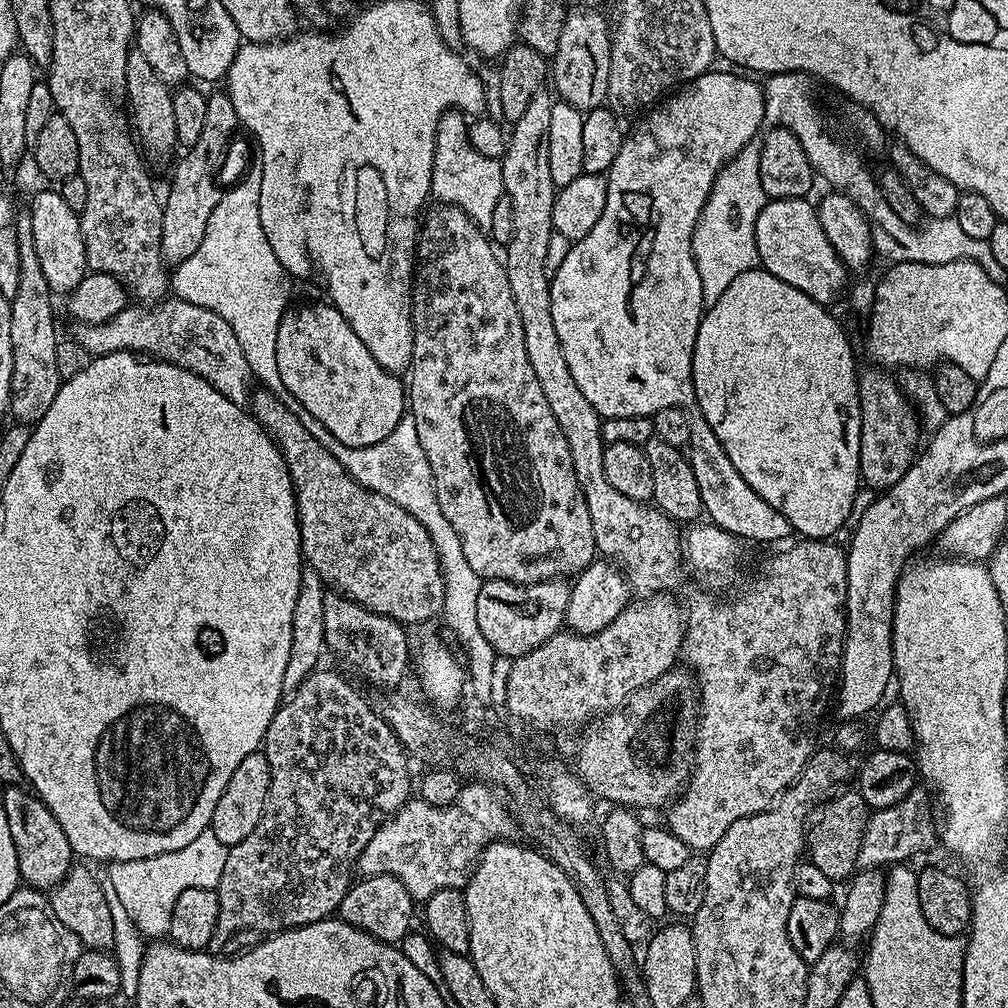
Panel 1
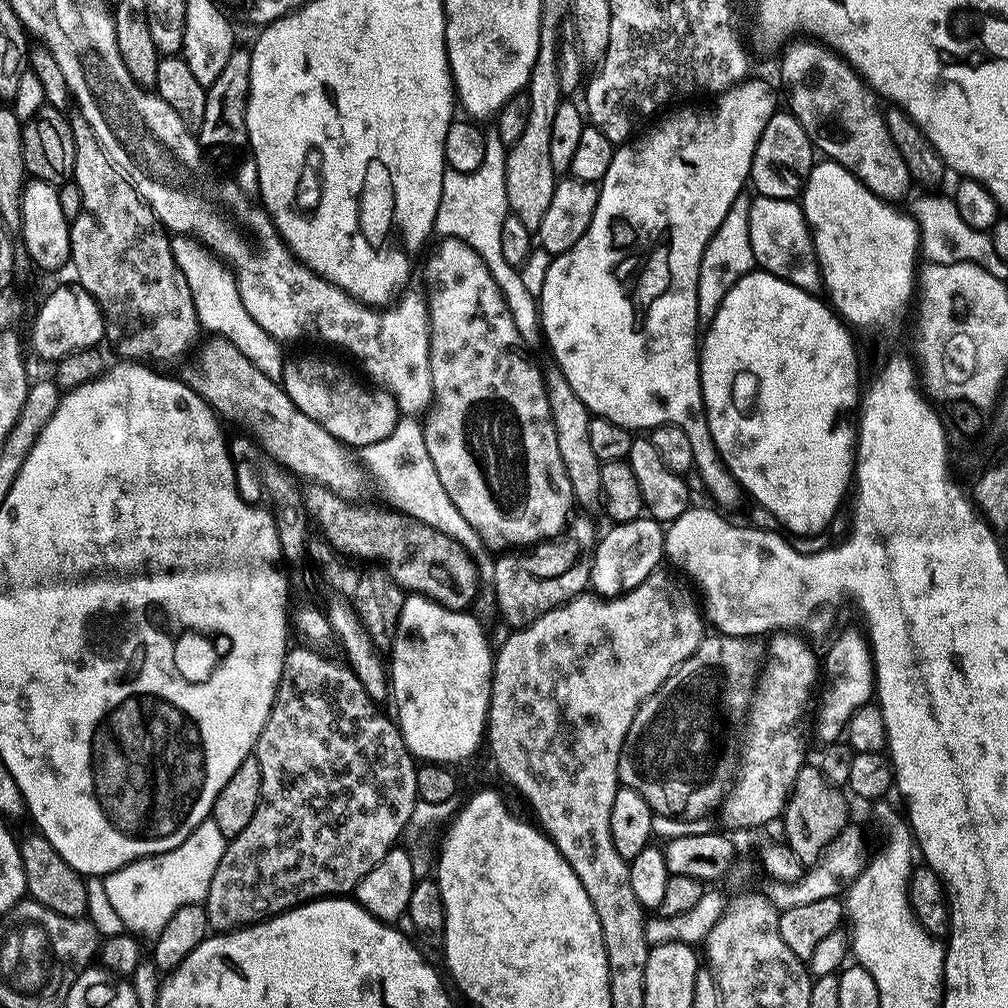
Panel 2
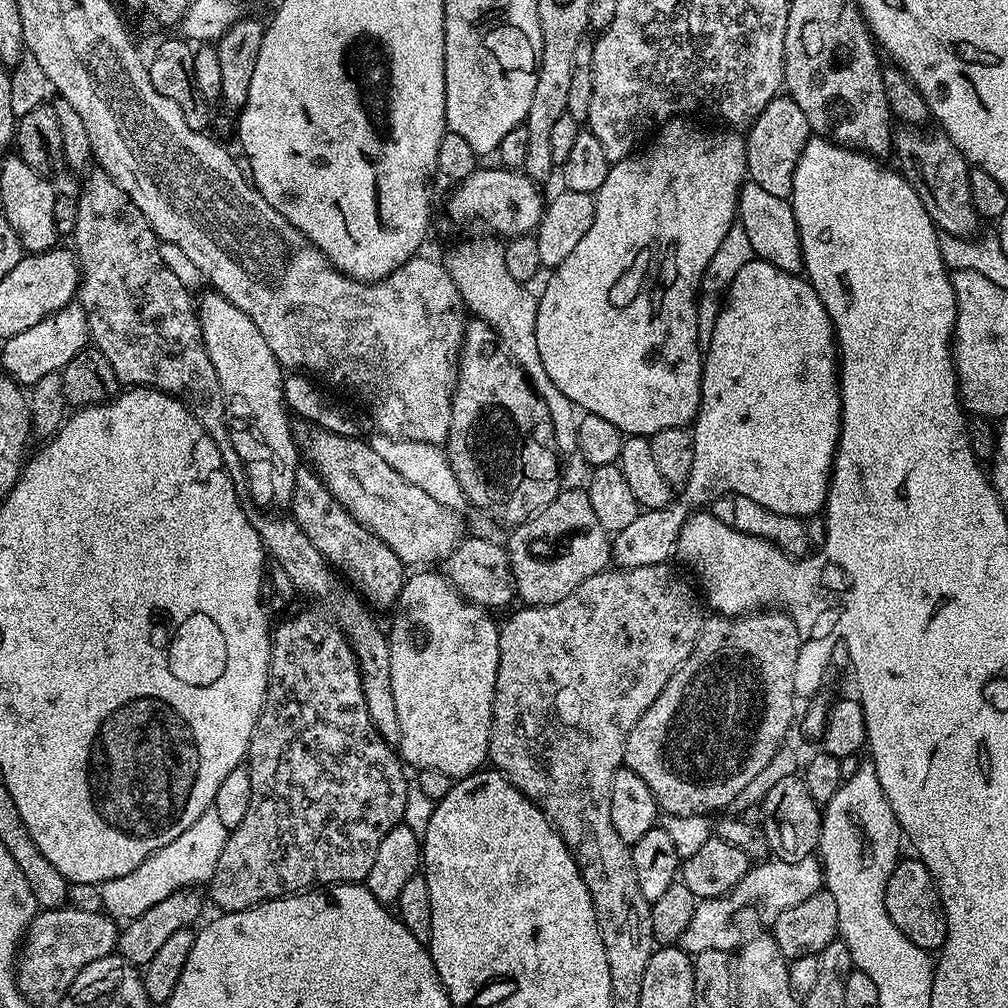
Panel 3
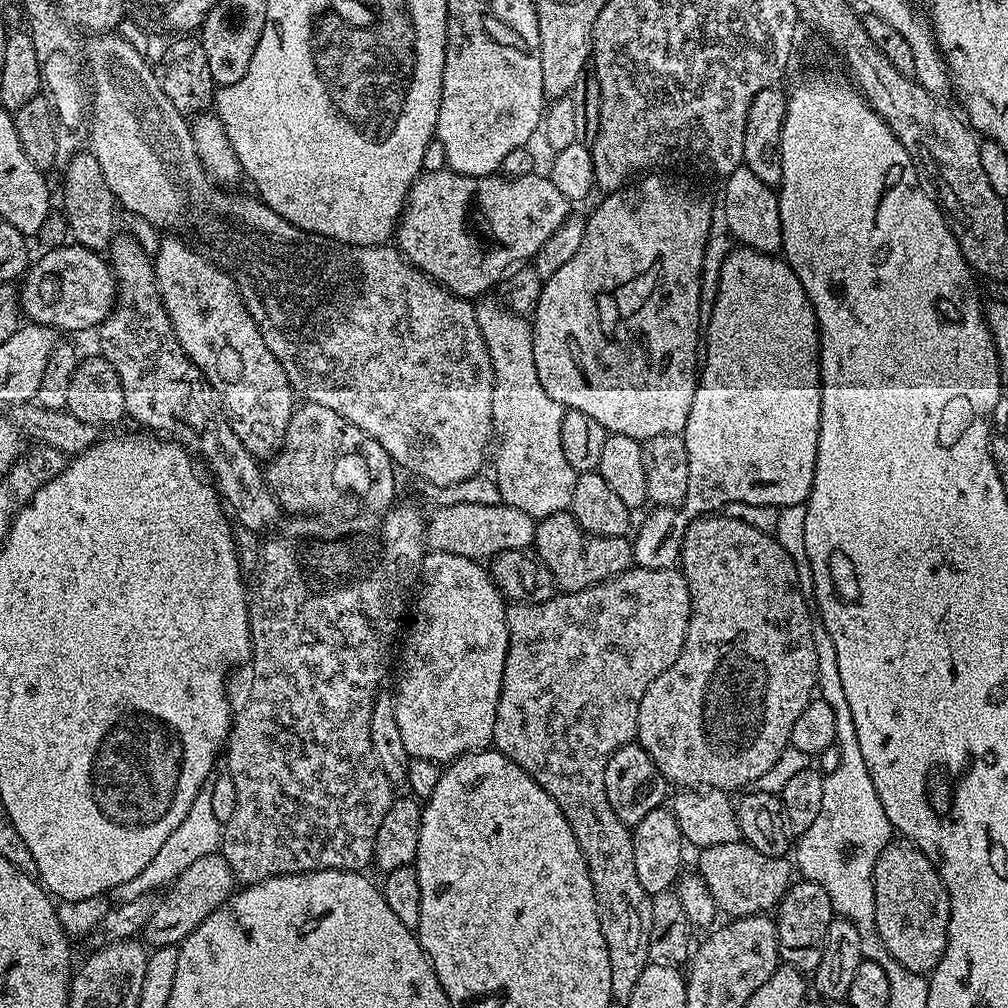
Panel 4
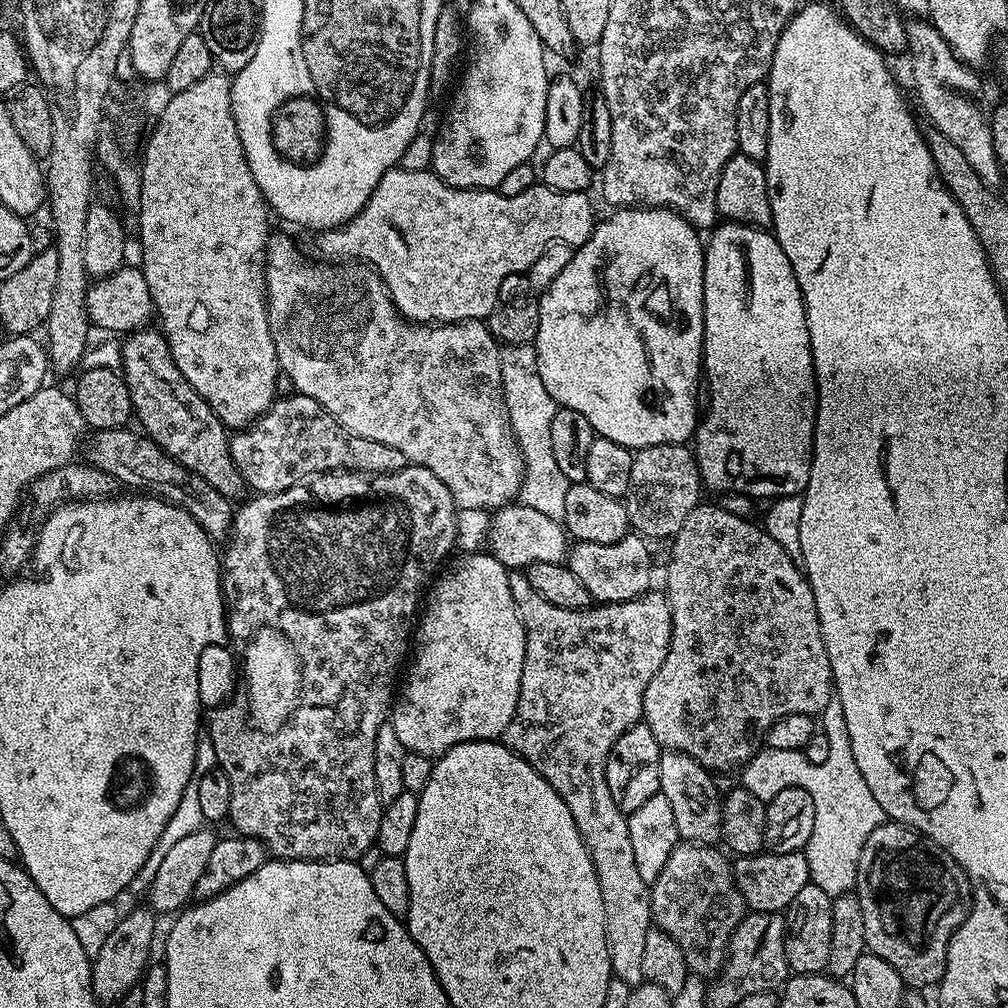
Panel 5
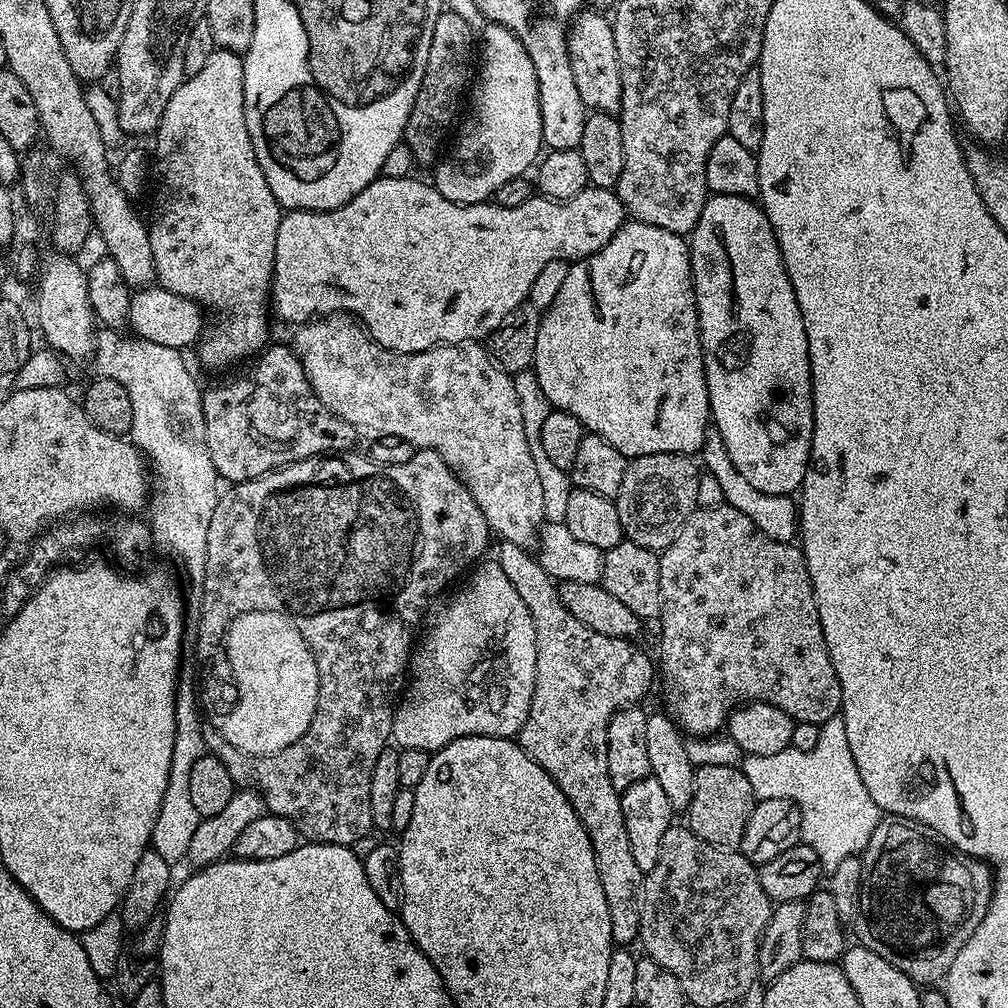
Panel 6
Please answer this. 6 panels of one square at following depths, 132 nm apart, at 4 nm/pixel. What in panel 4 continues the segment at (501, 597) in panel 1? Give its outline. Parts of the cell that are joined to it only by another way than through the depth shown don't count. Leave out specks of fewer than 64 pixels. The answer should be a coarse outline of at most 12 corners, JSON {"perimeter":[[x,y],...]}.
{"perimeter":[[571,511],[536,526],[561,593],[633,567],[628,536],[595,536]]}

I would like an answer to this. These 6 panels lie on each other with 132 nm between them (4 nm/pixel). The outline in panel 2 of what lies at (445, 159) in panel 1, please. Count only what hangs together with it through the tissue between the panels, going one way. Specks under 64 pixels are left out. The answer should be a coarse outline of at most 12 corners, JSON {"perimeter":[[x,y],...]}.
{"perimeter":[[503,159],[445,171],[434,232],[480,255],[525,345],[537,297],[502,258],[510,215]]}

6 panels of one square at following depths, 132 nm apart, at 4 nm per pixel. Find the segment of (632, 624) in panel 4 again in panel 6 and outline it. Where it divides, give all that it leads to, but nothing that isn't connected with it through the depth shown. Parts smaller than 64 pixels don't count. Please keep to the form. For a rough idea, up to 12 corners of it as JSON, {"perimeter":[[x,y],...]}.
{"perimeter":[[507,542],[496,563],[536,635],[524,751],[590,838],[613,941],[640,934],[638,870],[610,782],[610,718],[654,660],[562,606]]}

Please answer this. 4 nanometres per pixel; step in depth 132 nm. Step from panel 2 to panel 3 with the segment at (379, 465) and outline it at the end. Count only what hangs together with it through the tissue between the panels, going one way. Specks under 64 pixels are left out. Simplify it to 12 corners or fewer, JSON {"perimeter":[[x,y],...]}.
{"perimeter":[[371,437],[374,454],[446,506],[471,535],[497,535],[497,521],[470,507],[437,445]]}

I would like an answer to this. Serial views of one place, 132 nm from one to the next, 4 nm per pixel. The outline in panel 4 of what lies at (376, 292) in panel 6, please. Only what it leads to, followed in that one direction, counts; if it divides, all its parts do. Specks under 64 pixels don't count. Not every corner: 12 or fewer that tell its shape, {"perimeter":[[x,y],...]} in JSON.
{"perimeter":[[424,172],[395,247],[455,296],[531,261],[570,201],[547,175]]}

